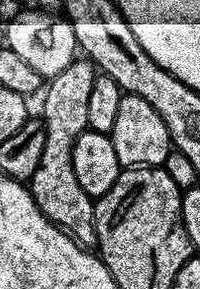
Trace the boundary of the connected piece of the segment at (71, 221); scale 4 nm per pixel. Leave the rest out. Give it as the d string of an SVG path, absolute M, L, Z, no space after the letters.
M76 58L61 74L50 77L43 96L43 153L37 170L31 175L29 187L31 197L47 217L74 236L84 248L91 250L97 245L95 233L95 205L93 198L81 190L77 174L73 174L73 146L82 132L88 131L89 94L93 91L93 82L97 69L90 60Z

